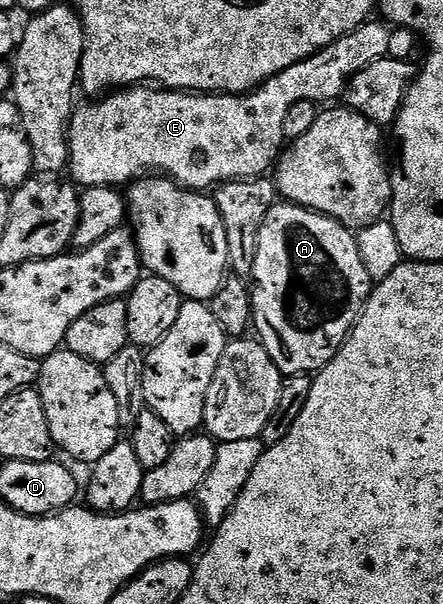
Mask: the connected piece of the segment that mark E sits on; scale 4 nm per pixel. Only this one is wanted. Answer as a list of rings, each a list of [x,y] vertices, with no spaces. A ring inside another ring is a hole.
[[[376,22],[365,23],[363,27],[349,35],[343,35],[329,47],[314,53],[309,59],[298,61],[298,65],[290,65],[290,69],[282,69],[282,73],[266,80],[262,86],[247,95],[213,95],[165,89],[159,85],[133,85],[113,90],[99,101],[88,101],[85,107],[77,106],[72,112],[72,122],[68,124],[71,178],[81,188],[120,189],[153,173],[163,173],[183,187],[204,193],[219,184],[229,183],[231,179],[258,179],[267,176],[285,150],[286,116],[290,114],[292,106],[298,105],[298,101],[328,105],[339,100],[344,94],[344,86],[352,80],[354,73],[362,73],[366,65],[389,54],[389,28],[383,22]]]

